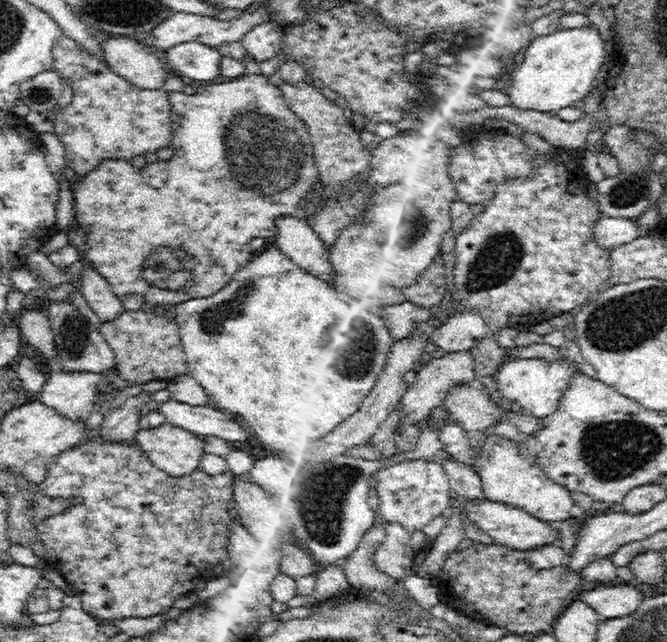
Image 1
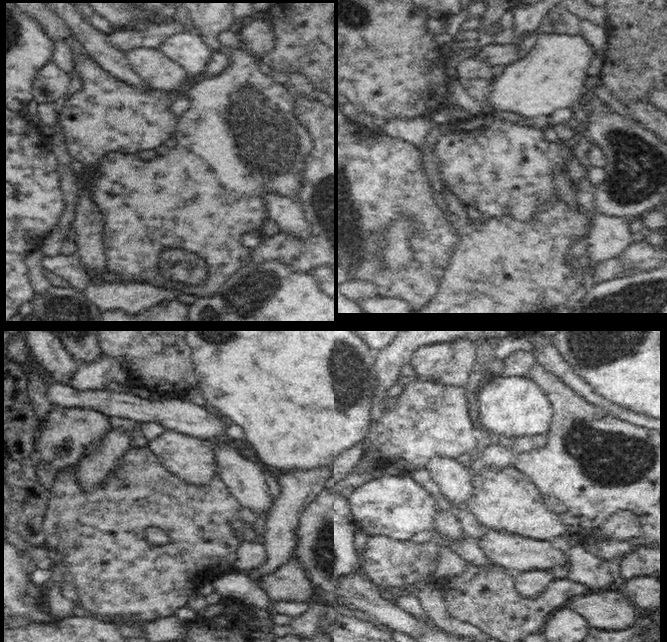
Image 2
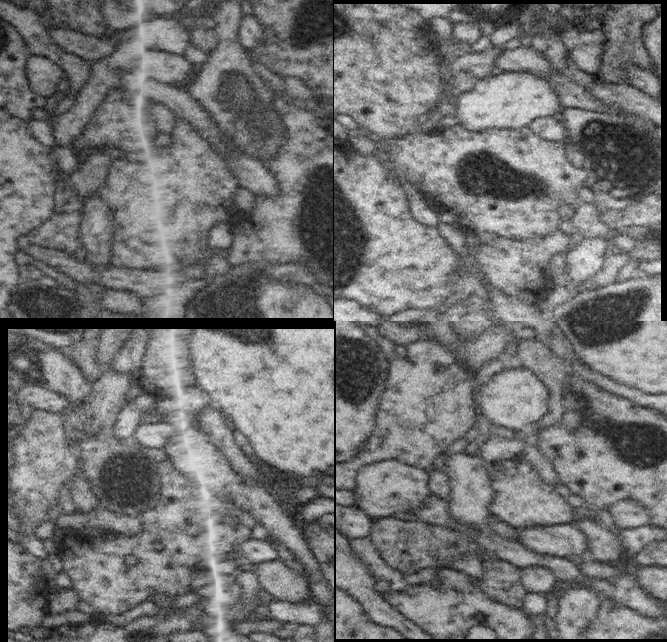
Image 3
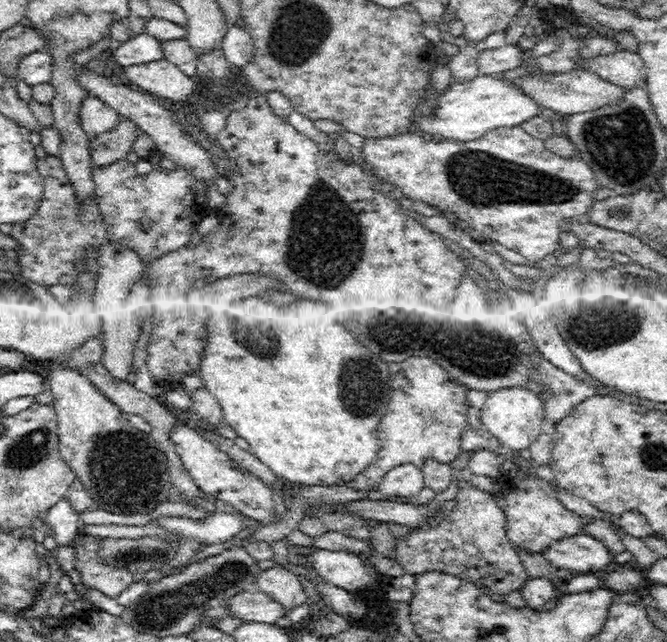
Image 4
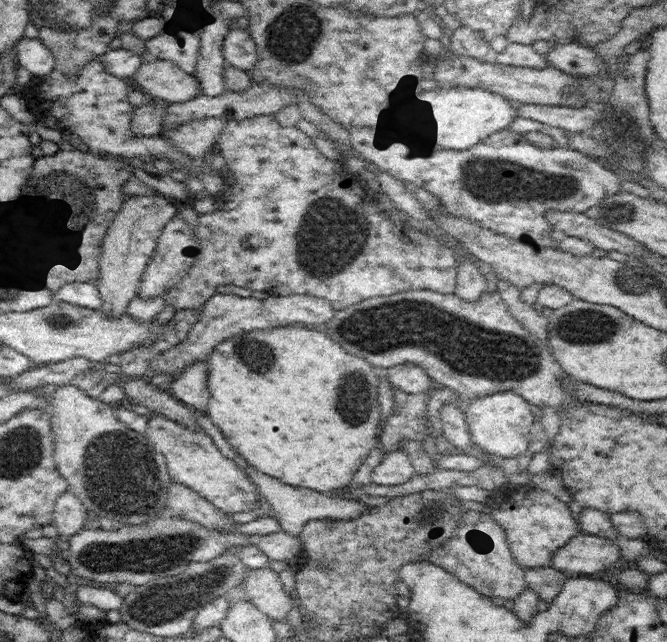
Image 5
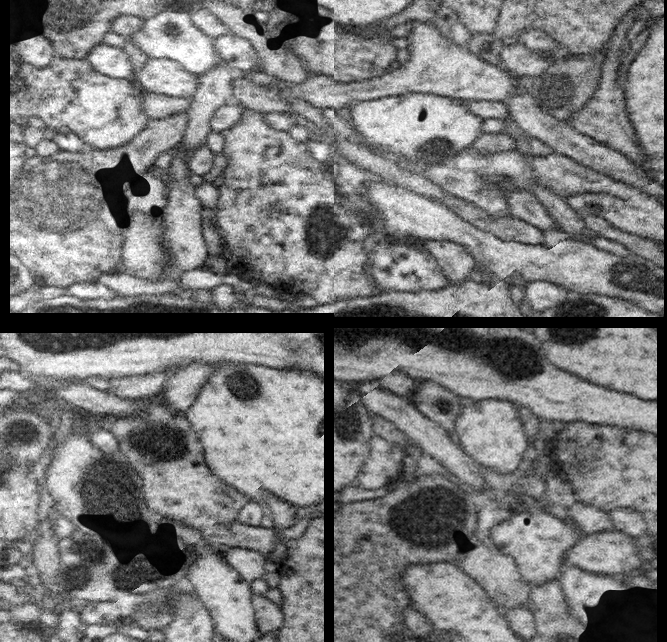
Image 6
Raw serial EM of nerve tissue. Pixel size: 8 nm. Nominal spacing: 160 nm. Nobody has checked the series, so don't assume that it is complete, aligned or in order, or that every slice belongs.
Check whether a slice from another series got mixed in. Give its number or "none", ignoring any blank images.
none

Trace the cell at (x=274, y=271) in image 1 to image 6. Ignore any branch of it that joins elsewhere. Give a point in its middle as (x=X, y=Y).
(x=282, y=436)

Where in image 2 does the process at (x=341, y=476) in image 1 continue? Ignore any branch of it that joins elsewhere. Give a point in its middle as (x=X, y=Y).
(x=332, y=533)

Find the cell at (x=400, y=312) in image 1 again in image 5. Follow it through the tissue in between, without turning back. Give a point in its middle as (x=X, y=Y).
(x=225, y=316)

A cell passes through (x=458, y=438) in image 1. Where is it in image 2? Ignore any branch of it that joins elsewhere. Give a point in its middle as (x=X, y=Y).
(x=455, y=482)

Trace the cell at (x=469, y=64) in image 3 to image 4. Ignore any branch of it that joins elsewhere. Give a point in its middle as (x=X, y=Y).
(x=491, y=61)

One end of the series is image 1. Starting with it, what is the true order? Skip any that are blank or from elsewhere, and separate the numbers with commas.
1, 2, 3, 4, 5, 6

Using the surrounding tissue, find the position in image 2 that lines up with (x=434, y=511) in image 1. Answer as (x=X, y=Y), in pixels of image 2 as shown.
(x=423, y=526)

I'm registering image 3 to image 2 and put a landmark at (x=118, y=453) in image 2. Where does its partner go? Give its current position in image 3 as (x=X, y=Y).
(x=123, y=457)

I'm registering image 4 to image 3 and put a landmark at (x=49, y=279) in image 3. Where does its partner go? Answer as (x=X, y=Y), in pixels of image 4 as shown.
(x=42, y=278)

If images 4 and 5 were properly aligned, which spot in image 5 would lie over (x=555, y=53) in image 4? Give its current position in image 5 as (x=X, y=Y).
(x=562, y=53)

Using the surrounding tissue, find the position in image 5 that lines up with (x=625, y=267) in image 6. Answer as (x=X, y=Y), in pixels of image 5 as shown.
(x=622, y=277)

